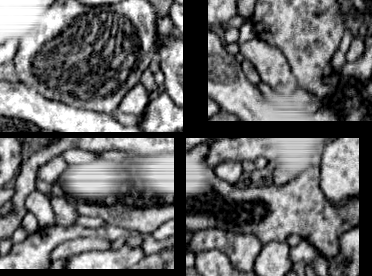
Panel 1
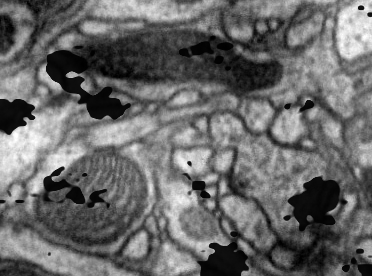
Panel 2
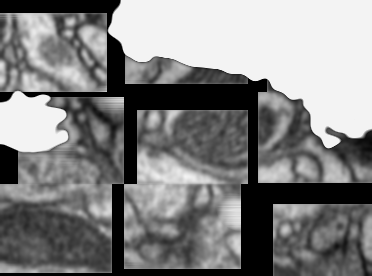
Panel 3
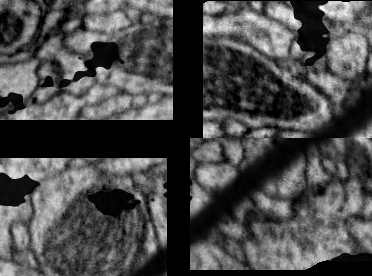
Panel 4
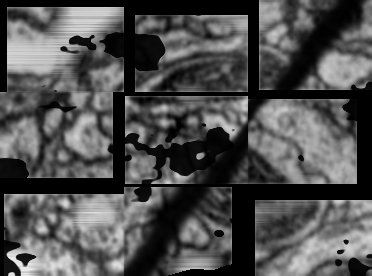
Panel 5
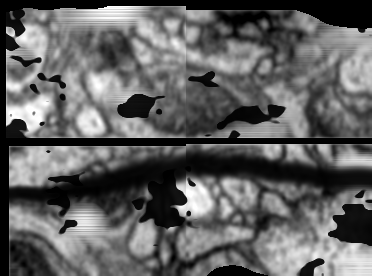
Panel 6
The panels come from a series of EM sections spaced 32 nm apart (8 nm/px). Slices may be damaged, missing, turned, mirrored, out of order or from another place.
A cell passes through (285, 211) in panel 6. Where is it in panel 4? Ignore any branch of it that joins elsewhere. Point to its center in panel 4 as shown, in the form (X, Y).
(269, 207)

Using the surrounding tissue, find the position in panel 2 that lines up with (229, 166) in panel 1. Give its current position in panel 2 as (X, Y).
(242, 28)

